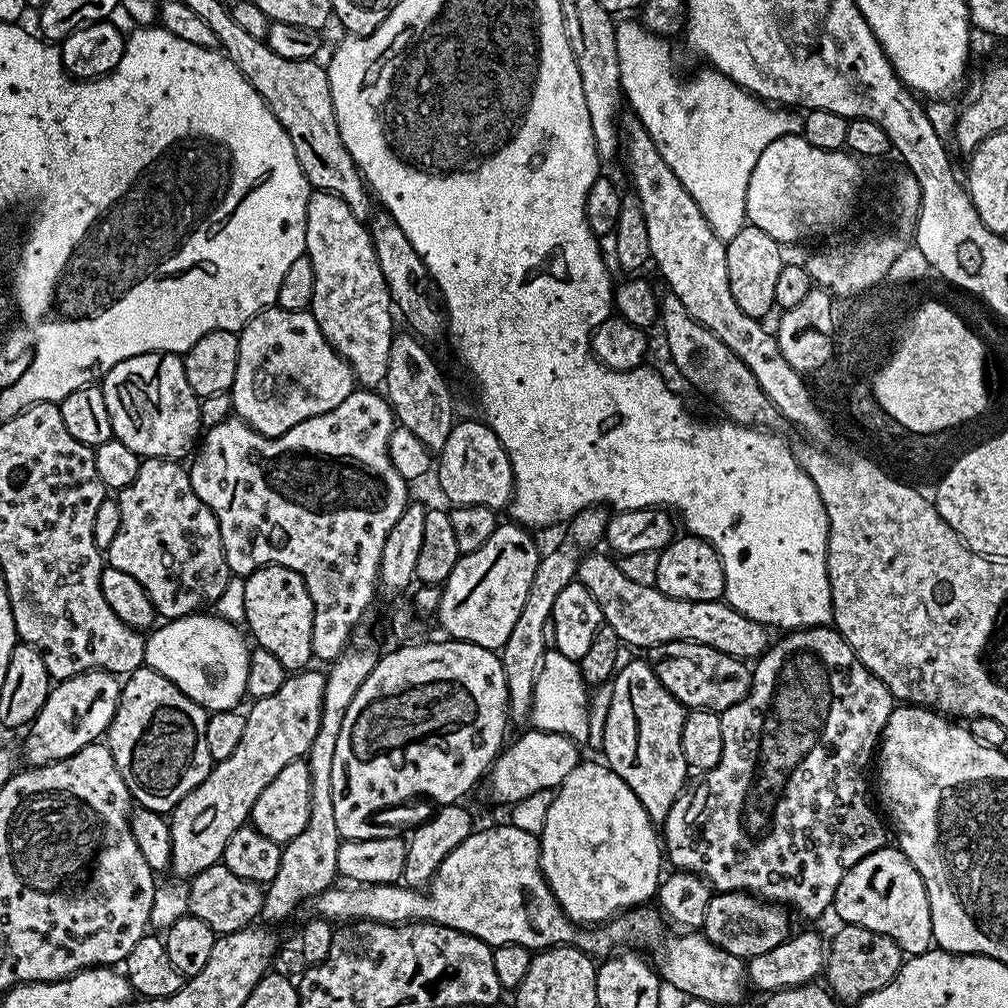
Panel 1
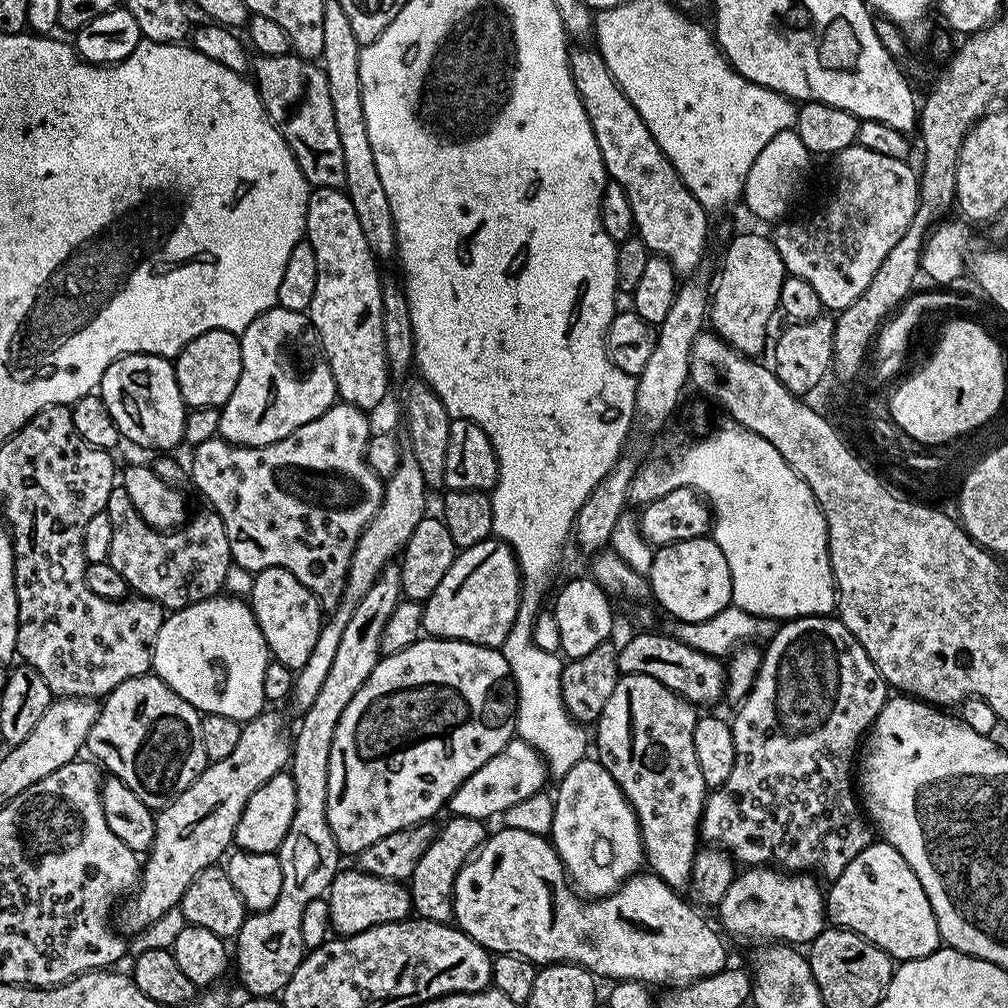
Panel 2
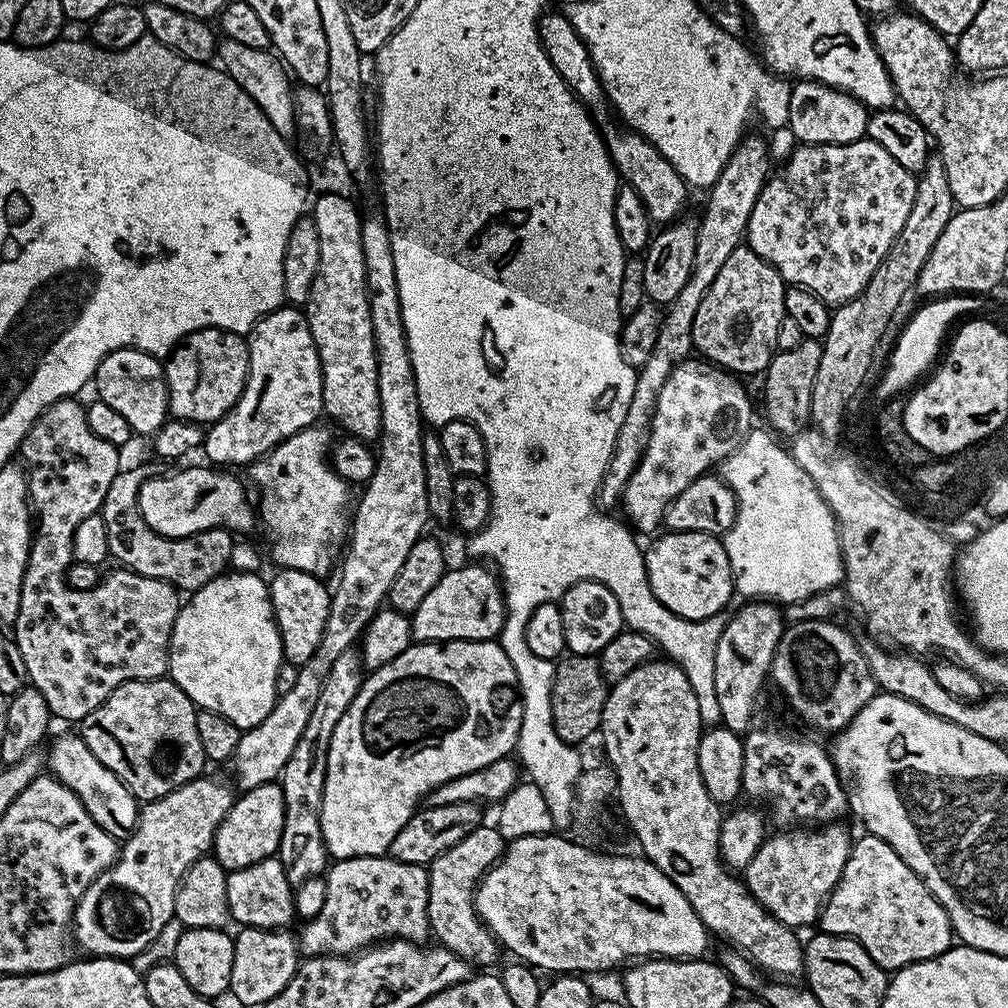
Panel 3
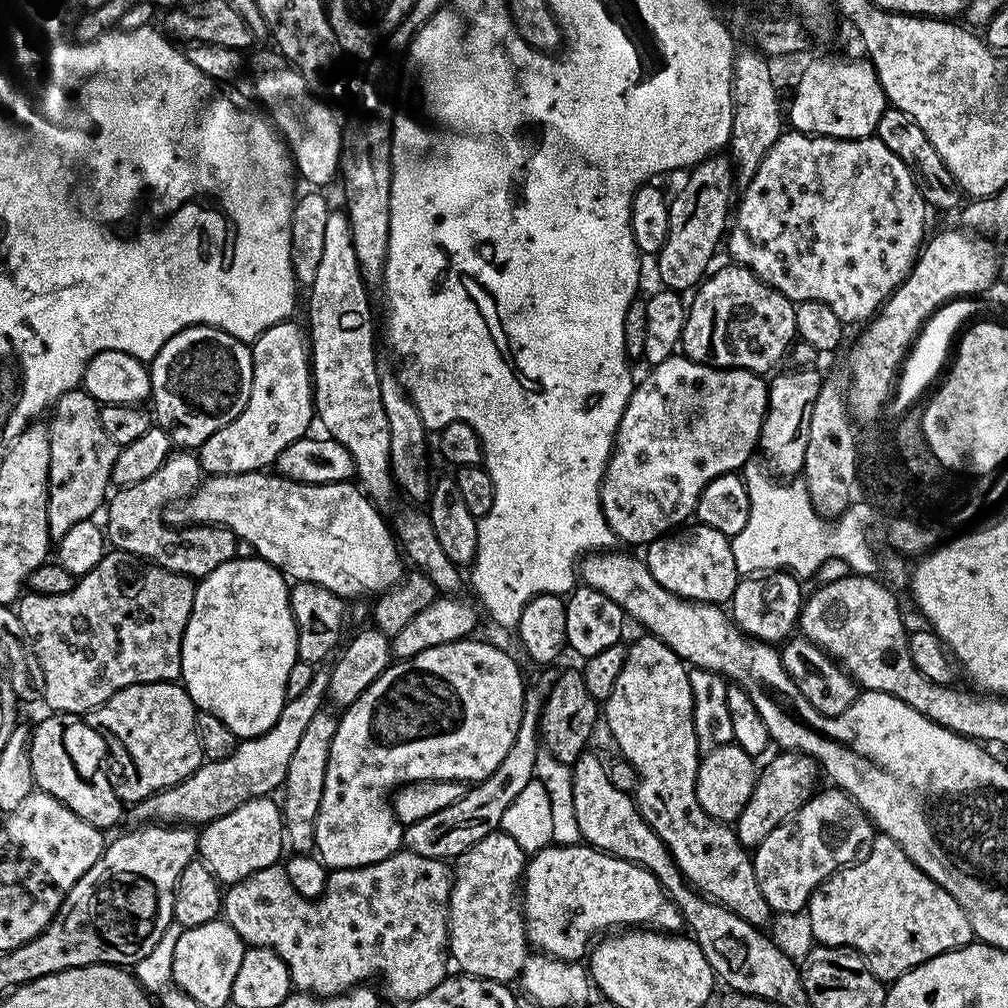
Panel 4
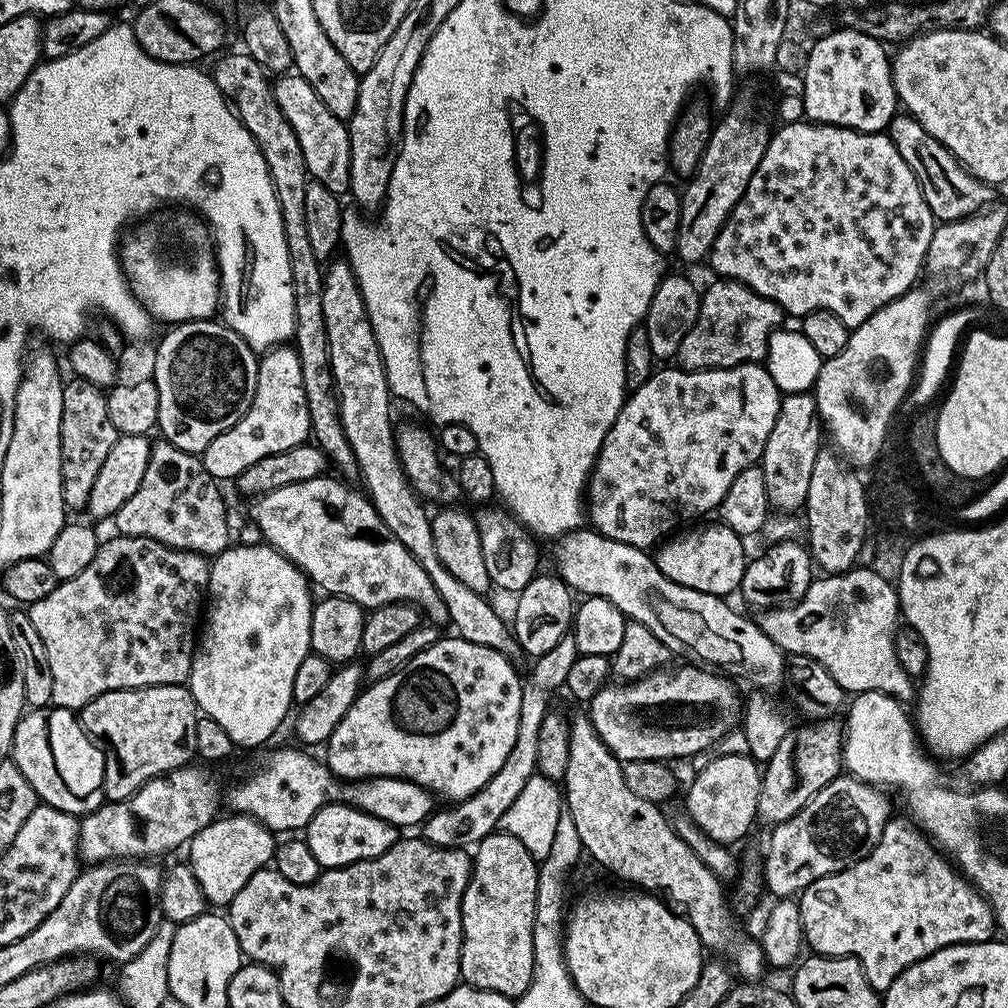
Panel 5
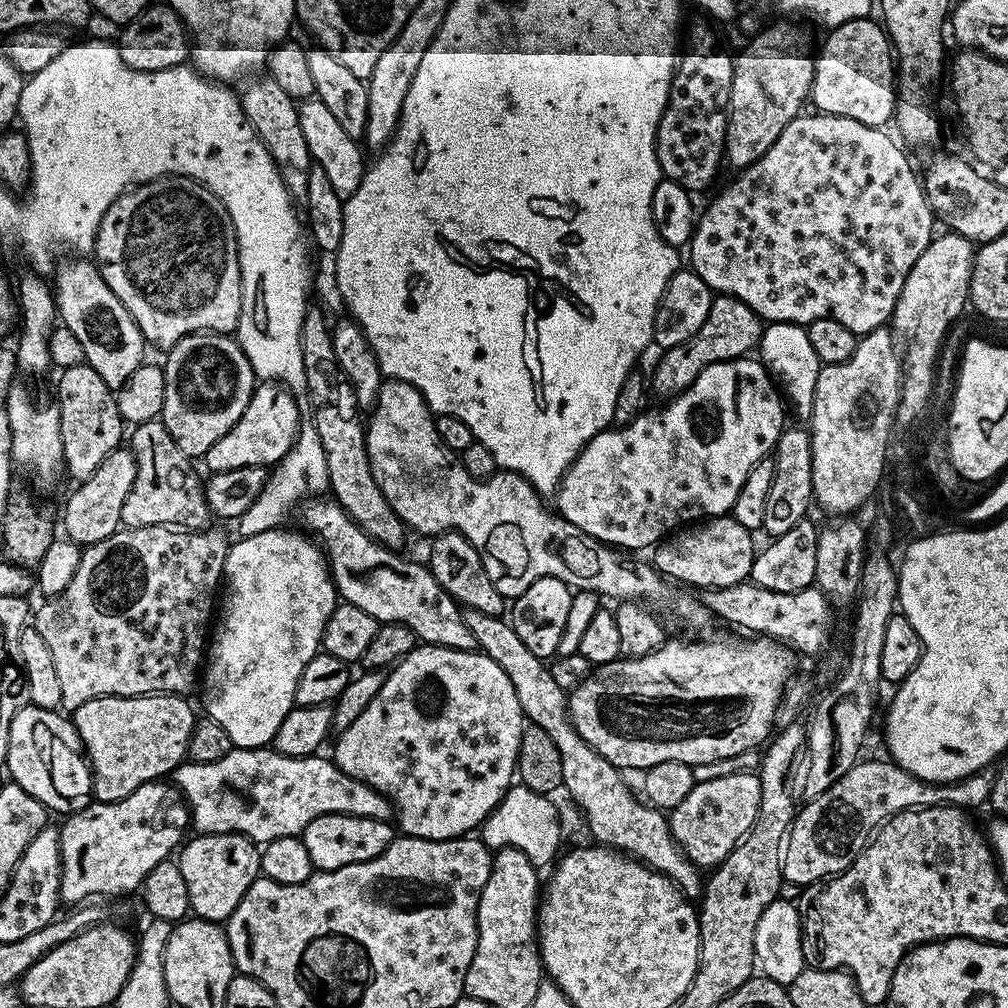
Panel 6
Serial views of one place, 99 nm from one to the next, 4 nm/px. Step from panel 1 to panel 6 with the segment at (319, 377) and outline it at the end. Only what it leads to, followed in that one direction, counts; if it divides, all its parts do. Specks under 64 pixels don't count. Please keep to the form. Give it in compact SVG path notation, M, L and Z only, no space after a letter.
M257 383L246 410L242 410L242 418L238 418L238 422L234 422L234 426L226 430L226 434L222 434L222 438L218 438L210 450L206 450L202 464L208 467L209 473L238 470L242 466L275 466L294 446L301 419L297 397L284 385Z

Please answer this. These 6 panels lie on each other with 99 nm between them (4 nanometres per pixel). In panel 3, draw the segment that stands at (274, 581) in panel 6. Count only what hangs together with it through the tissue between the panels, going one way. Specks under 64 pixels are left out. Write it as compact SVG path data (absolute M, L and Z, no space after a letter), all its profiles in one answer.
M228 570L225 571L224 575L206 582L206 586L202 586L198 591L191 593L183 601L178 618L174 622L174 630L168 647L168 676L170 679L192 699L197 709L214 710L218 714L230 718L230 722L234 722L234 726L238 726L241 730L258 726L258 722L262 722L262 718L266 718L266 714L270 714L270 710L276 705L278 699L276 679L278 678L278 670L281 664L285 663L280 631L276 621L272 619L272 599L268 593L268 584L262 577L263 575L255 572Z

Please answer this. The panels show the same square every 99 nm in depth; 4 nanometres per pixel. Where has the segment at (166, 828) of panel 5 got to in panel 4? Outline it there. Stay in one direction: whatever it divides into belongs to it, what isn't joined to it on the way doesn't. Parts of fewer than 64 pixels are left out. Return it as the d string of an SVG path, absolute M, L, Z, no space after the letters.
M313 671L310 686L306 686L306 691L298 694L298 698L284 701L284 709L278 722L274 722L274 726L270 726L266 734L241 739L236 745L234 754L230 754L230 758L201 763L200 767L194 770L194 774L187 776L182 782L169 788L162 788L159 792L153 792L145 800L139 800L137 804L131 805L130 812L133 818L136 822L159 822L169 826L203 826L212 820L222 818L222 814L230 814L230 810L238 810L242 802L250 802L255 796L271 797L272 791L275 788L277 791L283 785L286 770L290 766L290 757L294 755L294 749L302 739L302 733L306 731L307 724L314 718L314 714L318 714L325 707L328 677L327 671Z

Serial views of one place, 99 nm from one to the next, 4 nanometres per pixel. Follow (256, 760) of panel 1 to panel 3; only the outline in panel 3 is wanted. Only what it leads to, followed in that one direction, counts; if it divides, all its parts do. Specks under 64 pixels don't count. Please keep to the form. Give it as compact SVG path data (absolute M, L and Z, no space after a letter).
M204 779L190 780L161 800L147 801L140 809L140 821L136 824L136 829L123 841L115 862L102 874L98 874L86 894L82 894L76 904L74 940L79 947L81 944L88 951L85 953L89 957L135 958L146 951L158 938L162 928L174 919L174 898L180 880L189 866L211 849L222 818L226 818L226 814L232 809L233 789L228 789L220 780Z

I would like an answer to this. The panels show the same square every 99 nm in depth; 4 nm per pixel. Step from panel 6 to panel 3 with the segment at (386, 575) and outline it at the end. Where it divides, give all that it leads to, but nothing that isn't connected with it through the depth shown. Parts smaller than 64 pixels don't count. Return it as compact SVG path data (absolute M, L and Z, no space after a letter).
M184 468L181 472L172 472L169 476L152 476L145 479L138 490L138 506L146 526L159 536L171 540L193 536L211 528L227 528L233 534L248 532L257 527L258 516L254 504L248 501L245 481L231 476L231 471L208 468Z

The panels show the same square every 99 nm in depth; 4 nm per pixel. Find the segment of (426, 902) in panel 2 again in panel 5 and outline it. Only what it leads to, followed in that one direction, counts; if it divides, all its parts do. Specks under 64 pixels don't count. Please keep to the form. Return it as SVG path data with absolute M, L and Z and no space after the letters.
M497 830L475 845L470 882L462 894L460 979L471 988L518 998L526 994L534 974L534 910L538 894L538 862L510 834Z

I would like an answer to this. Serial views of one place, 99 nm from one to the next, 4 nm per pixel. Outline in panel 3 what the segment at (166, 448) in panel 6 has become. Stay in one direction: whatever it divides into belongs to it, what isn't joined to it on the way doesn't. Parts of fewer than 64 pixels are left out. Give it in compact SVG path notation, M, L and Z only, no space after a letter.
M132 468L122 470L110 483L110 490L106 491L104 504L99 508L99 515L103 516L106 522L106 538L108 539L109 557L117 565L123 566L131 572L137 572L146 578L158 578L162 582L170 582L177 590L184 594L196 592L202 586L206 586L206 582L210 582L214 578L224 575L229 567L228 559L230 558L230 550L234 543L233 533L227 528L211 528L205 532L199 532L193 536L186 538L178 538L171 540L165 536L159 536L154 530L150 530L150 526L146 526L146 522L140 513L140 507L136 499L138 498L138 490L144 484L146 472L140 468Z

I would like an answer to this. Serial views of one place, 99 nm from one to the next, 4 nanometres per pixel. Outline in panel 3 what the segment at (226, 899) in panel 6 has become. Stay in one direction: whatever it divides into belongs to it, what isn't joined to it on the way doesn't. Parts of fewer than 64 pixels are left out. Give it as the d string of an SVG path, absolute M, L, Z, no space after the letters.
M279 783L254 786L233 799L232 809L222 818L212 840L211 851L228 872L254 866L254 862L262 862L279 853L283 825L284 795Z

